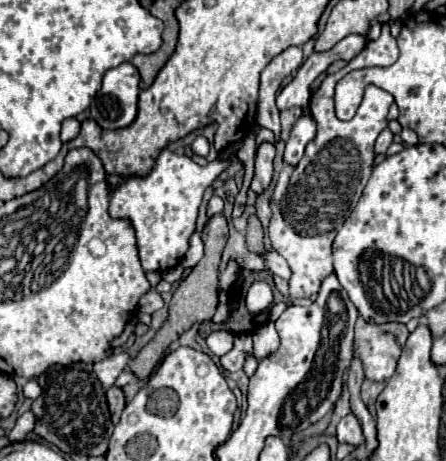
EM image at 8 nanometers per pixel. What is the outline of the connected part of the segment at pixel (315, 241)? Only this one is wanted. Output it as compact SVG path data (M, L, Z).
M375 20L369 30L371 40L367 46L345 68L335 74L327 74L321 86L311 94L309 112L317 122L317 136L311 140L311 144L307 144L303 158L295 166L287 194L273 206L269 238L273 250L291 266L293 276L289 280L289 292L293 298L309 298L317 294L323 280L333 274L331 242L363 194L373 170L375 138L387 128L387 112L393 104L393 96L381 88L367 88L355 118L349 122L337 120L333 110L333 88L347 72L365 66L389 66L397 60L399 48L390 26L383 26L383 30L381 26L383 22Z

